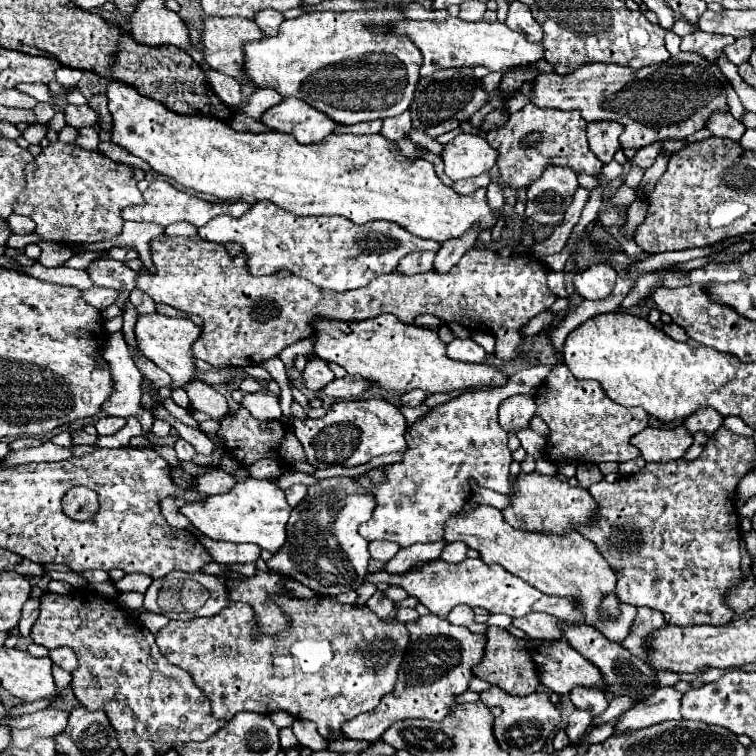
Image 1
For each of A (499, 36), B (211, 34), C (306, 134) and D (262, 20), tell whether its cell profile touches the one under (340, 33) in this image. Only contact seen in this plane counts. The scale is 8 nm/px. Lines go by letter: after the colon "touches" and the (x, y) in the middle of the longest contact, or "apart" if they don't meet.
A: touches (414, 46)
B: touches (244, 55)
C: touches (314, 107)
D: touches (278, 30)

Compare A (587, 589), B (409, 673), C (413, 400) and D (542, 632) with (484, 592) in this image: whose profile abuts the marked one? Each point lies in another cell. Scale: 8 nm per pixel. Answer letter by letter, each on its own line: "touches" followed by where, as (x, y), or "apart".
A: touches (535, 587)
B: touches (439, 616)
C: apart
D: touches (539, 612)

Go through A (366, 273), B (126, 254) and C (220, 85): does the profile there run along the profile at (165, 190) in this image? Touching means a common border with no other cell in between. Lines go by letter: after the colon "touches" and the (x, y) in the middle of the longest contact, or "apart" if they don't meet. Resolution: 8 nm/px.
A: touches (224, 214)
B: apart
C: apart

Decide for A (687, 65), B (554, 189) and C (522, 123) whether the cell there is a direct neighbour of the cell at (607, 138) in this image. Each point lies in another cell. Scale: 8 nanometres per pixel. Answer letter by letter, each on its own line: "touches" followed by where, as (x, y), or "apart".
A: touches (615, 121)
B: apart
C: touches (589, 146)

